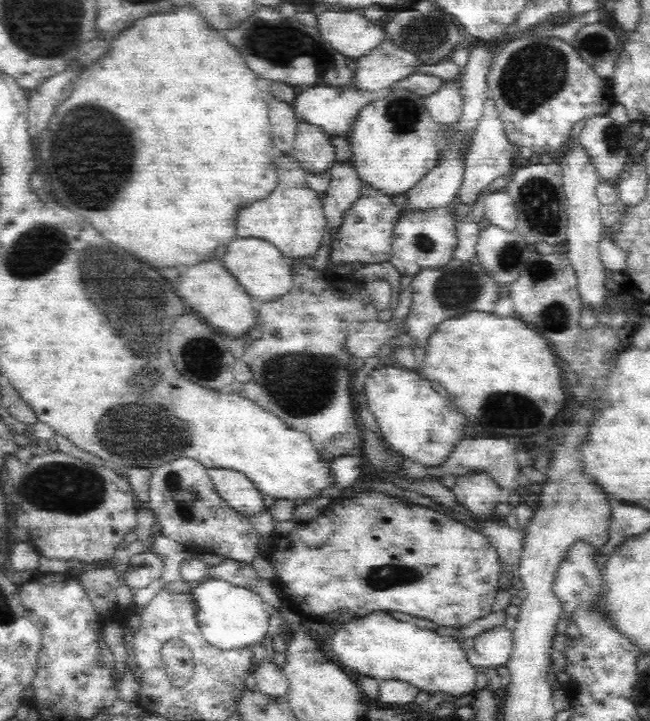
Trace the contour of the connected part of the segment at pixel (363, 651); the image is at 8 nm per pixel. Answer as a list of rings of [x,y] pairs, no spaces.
[[[367,612],[346,616],[330,636],[328,660],[378,680],[397,680],[415,684],[428,692],[443,691],[456,697],[473,695],[476,671],[465,661],[466,645],[456,635],[420,628],[397,620],[386,612]]]

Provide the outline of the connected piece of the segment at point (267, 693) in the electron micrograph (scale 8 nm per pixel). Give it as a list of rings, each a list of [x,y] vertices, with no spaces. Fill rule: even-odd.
[[[262,660],[256,672],[254,682],[257,683],[258,693],[272,703],[287,700],[289,693],[289,682],[284,676],[282,669],[276,667],[271,661]]]

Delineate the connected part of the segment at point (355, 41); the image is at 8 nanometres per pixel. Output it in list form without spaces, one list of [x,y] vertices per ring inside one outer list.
[[[316,8],[317,32],[323,40],[348,57],[361,57],[385,40],[387,33],[366,16],[330,8]]]

